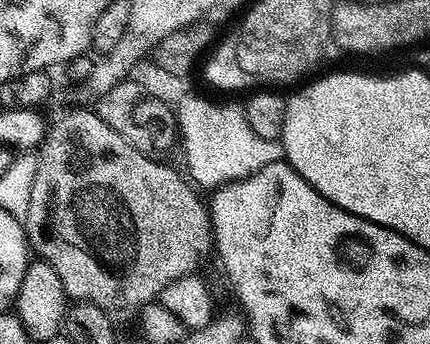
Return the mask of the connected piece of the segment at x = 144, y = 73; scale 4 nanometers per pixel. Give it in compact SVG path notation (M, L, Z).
M155 63L137 65L130 77L139 83L149 97L166 101L169 106L174 107L176 128L182 138L182 145L184 141L184 161L188 164L189 173L187 176L201 190L212 191L229 181L240 181L241 178L249 177L251 173L257 173L262 167L284 157L283 144L280 141L262 139L257 135L250 128L250 123L246 123L246 115L239 104L227 105L224 101L195 97L184 90L185 82L181 78L172 77L170 71L162 71L162 67Z

